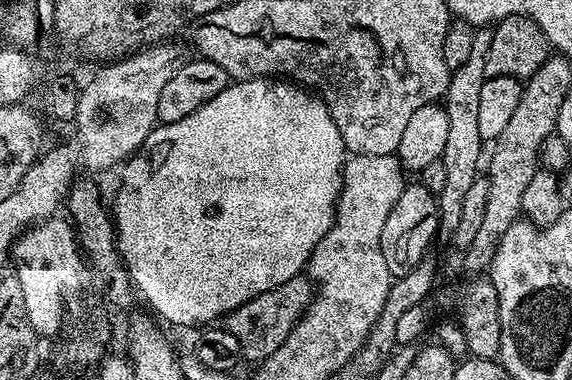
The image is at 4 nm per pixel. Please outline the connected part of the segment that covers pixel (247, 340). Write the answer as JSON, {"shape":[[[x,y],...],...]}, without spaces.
{"shape":[[[299,274],[288,278],[284,286],[276,286],[276,290],[268,290],[228,313],[224,317],[224,327],[240,344],[242,360],[261,362],[276,354],[276,350],[280,350],[290,331],[298,325],[298,319],[306,313],[306,307],[310,305],[311,299],[311,281],[305,275]]]}

